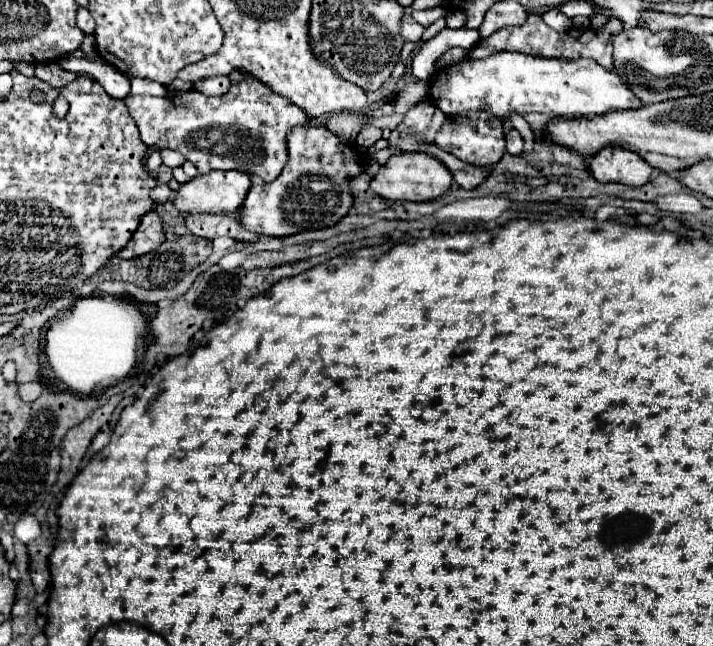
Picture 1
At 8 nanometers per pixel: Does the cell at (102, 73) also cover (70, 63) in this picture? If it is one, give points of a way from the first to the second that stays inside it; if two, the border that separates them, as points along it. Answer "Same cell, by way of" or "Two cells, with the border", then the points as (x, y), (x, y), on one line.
Same cell, by way of (86, 67)

